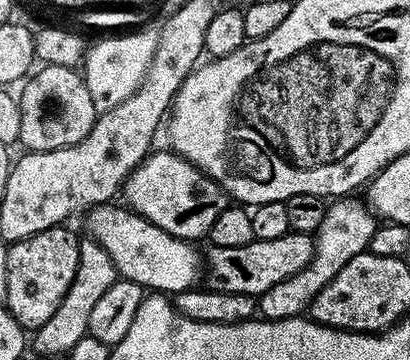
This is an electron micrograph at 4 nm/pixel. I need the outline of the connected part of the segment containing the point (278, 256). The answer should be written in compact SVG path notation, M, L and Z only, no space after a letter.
M290 231L281 238L252 238L245 246L211 246L208 249L205 252L205 282L207 278L206 287L210 291L232 292L258 298L265 290L277 286L277 282L285 282L285 278L293 278L293 274L305 270L317 251L317 244L308 233Z

